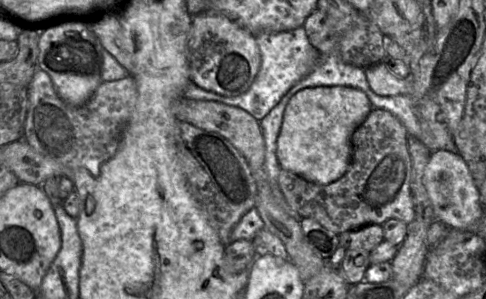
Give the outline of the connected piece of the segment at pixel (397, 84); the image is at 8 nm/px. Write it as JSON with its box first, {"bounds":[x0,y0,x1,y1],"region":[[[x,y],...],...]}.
{"bounds":[366,62,413,96],"region":[[[383,62],[366,68],[366,78],[371,90],[380,96],[395,96],[413,94],[413,84],[410,79],[397,78]]]}

